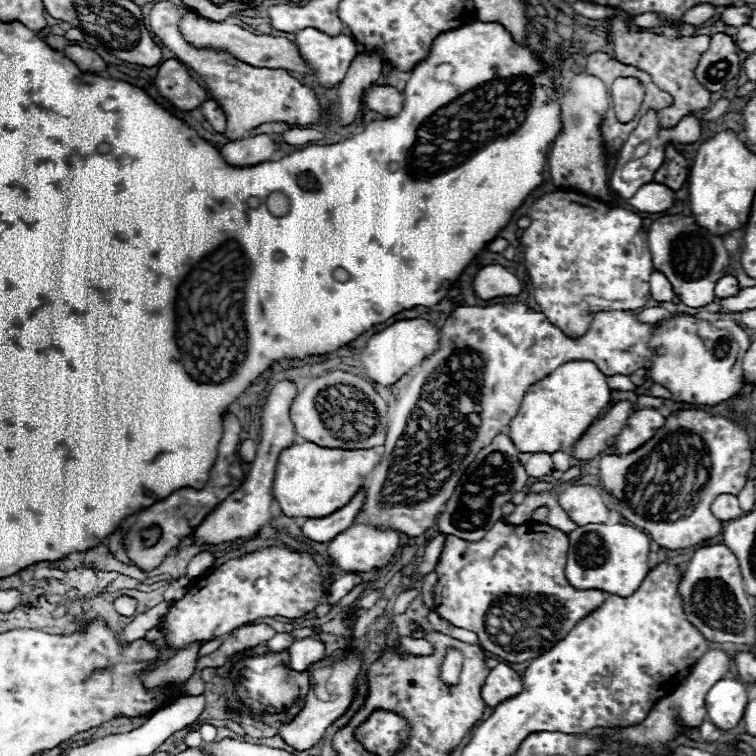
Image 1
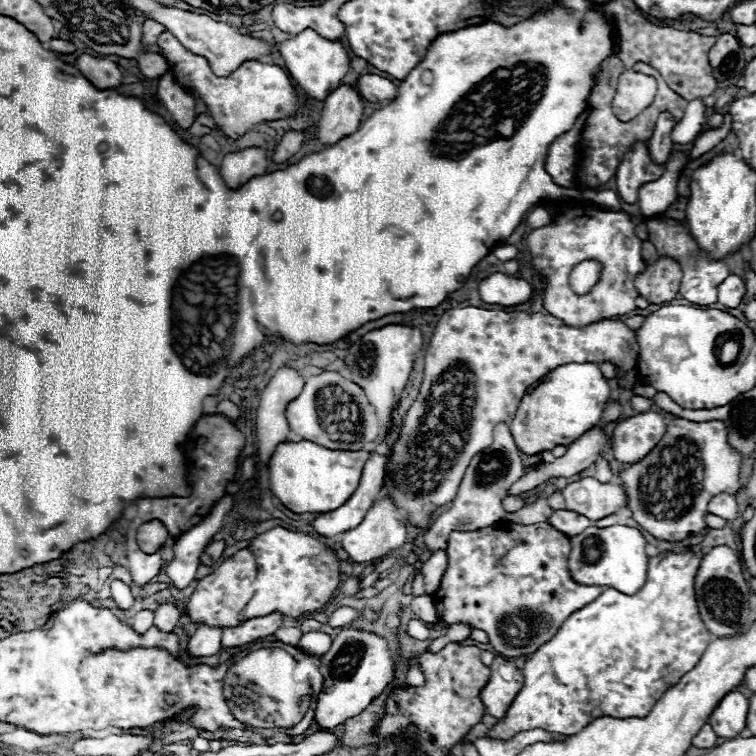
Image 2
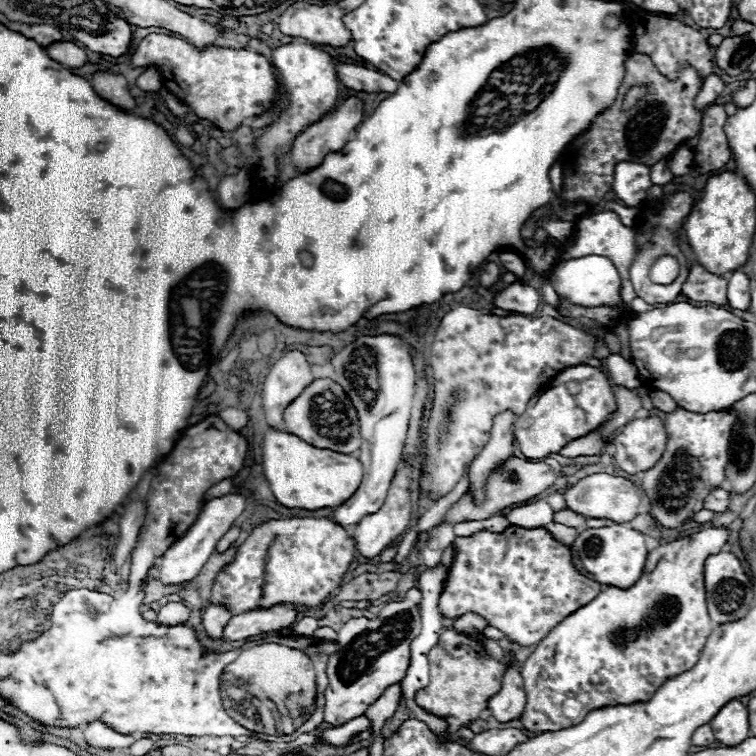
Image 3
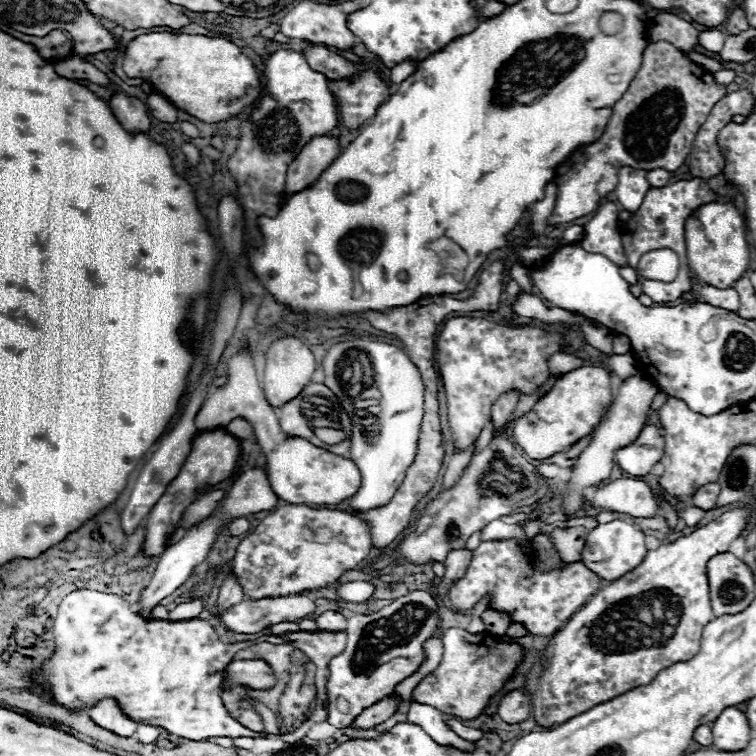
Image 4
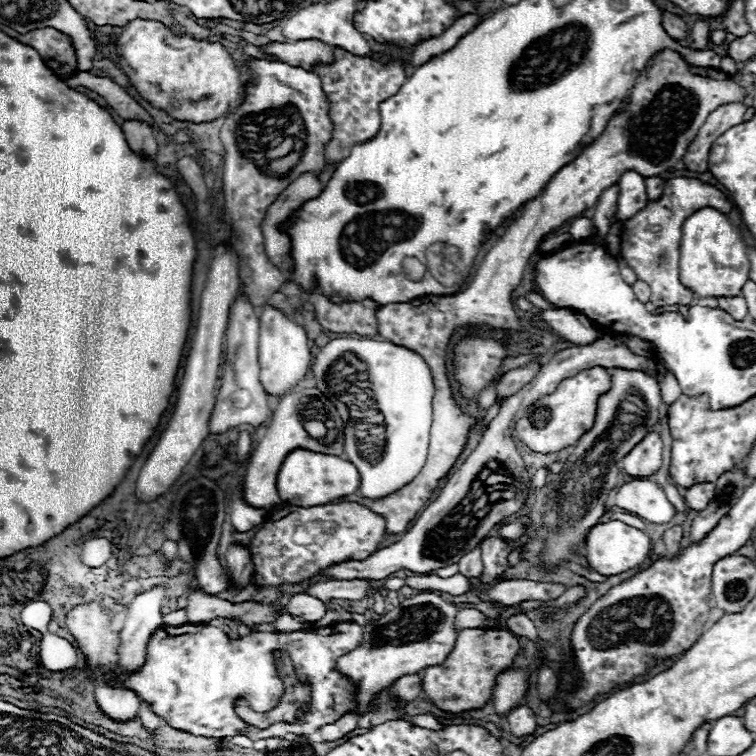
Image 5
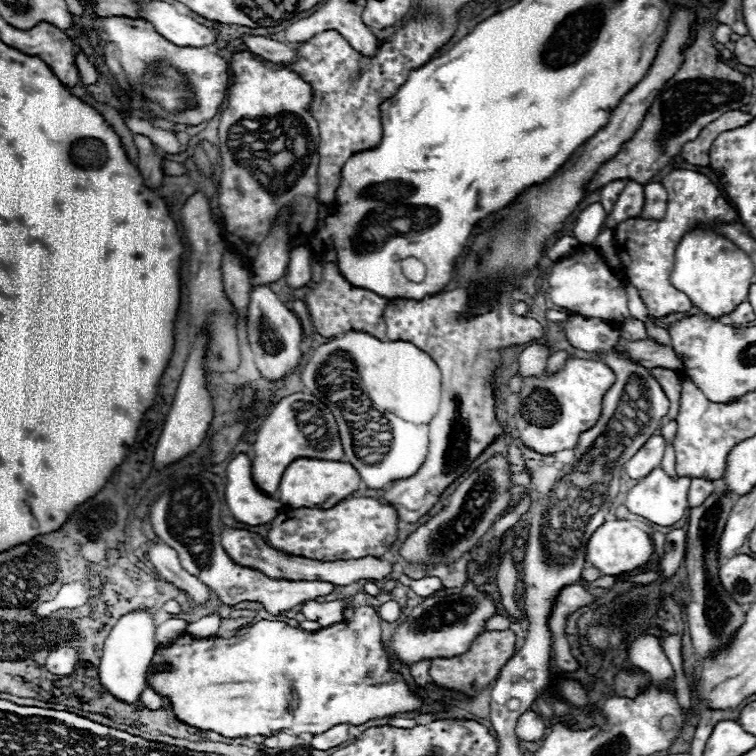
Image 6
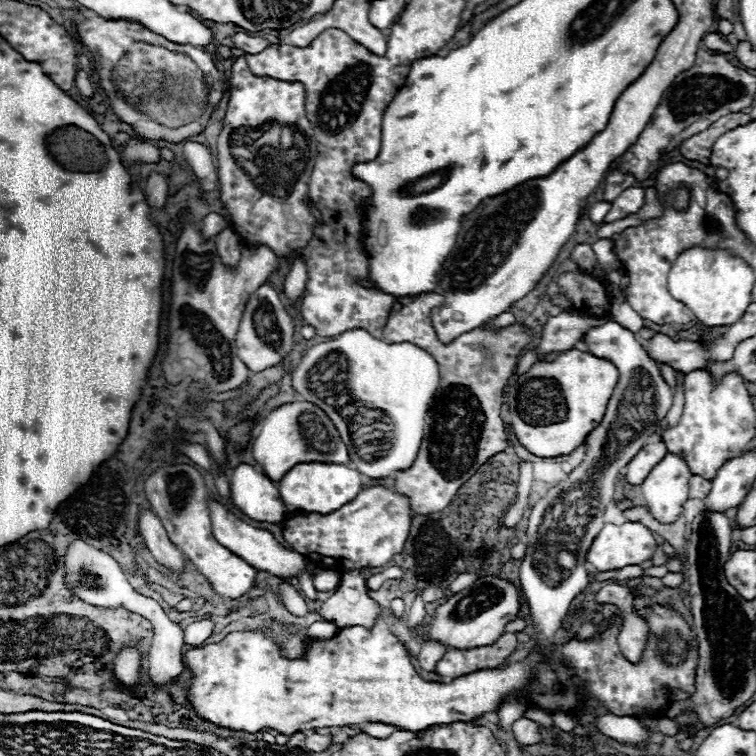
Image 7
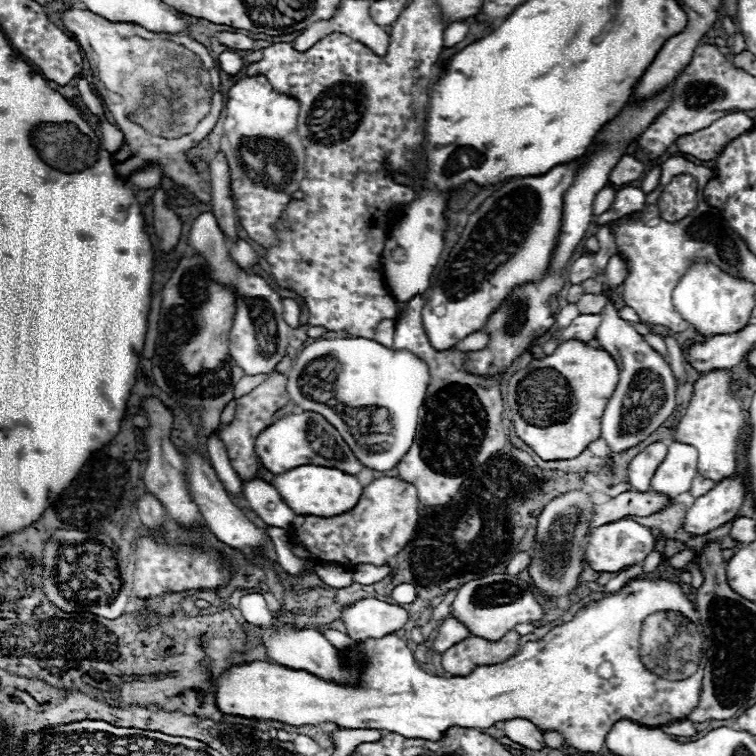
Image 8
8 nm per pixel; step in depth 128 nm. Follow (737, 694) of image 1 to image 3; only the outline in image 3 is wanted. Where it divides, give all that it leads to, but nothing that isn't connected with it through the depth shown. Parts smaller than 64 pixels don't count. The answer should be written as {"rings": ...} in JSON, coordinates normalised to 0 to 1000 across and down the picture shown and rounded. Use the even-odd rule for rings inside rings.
{"rings":[[[966,926],[939,952],[944,974],[958,987],[976,987],[992,974],[989,966],[989,937],[979,926]]]}

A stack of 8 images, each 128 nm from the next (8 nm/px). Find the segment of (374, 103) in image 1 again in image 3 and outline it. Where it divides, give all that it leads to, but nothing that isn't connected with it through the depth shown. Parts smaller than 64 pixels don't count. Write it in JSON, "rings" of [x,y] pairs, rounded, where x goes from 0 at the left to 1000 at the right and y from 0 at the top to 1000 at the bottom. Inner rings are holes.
{"rings":[[[444,82],[442,90],[447,98],[447,106],[458,116],[466,116],[474,122],[524,122],[526,116],[526,106],[516,103],[513,98],[487,93],[481,87]]]}

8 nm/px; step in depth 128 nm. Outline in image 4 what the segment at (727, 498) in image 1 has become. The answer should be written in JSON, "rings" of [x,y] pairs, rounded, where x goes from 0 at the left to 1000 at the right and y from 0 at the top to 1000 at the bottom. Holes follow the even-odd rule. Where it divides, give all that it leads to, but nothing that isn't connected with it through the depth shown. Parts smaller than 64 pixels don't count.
{"rings":[[[947,638],[926,643],[915,656],[915,669],[929,672],[929,675],[942,675],[947,669],[950,653],[952,653],[952,643]]]}

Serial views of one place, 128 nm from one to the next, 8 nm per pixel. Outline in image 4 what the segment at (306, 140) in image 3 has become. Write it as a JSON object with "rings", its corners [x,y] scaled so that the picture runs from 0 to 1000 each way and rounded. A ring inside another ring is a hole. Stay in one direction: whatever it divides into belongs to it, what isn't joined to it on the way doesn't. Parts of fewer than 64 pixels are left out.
{"rings":[[[437,177],[413,183],[384,217],[376,254],[381,259],[386,259],[392,254],[413,246],[423,235],[423,230],[447,209],[450,198],[452,196],[450,196],[447,185],[439,183]]]}

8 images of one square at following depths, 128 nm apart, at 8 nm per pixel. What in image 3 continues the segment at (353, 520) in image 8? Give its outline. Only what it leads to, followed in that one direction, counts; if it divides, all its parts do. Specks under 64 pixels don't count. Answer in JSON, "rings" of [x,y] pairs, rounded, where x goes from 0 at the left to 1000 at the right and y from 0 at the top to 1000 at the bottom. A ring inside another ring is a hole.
{"rings":[[[437,685],[354,688],[331,704],[312,738],[286,762],[280,799],[299,799],[307,812],[341,802],[354,804],[368,796],[418,802],[450,775],[468,730],[471,714]]]}

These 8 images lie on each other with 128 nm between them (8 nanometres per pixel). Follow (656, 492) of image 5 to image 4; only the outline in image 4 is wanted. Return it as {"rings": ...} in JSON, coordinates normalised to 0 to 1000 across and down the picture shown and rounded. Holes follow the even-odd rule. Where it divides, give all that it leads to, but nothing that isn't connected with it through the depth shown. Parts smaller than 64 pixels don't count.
{"rings":[[[839,632],[807,635],[791,643],[783,659],[783,669],[833,680],[839,685],[862,685],[870,680],[870,667],[862,646],[854,638]]]}

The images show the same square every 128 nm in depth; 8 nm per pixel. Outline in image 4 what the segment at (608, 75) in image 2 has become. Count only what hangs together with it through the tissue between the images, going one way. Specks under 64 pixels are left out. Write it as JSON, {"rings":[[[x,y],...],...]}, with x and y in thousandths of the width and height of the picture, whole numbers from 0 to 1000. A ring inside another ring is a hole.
{"rings":[[[865,56],[852,66],[849,87],[831,122],[812,138],[799,177],[775,193],[759,198],[735,225],[738,259],[725,299],[754,294],[786,280],[804,254],[812,251],[815,228],[823,220],[841,225],[894,225],[905,217],[918,180],[944,135],[958,130],[960,114],[947,111],[942,95],[913,82],[902,66],[886,56]]]}

